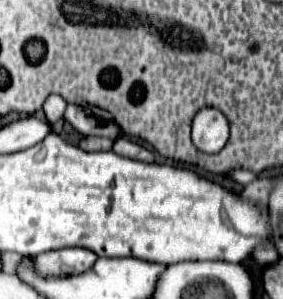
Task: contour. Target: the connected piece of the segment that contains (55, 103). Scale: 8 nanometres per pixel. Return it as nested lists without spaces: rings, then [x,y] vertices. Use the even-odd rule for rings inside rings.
[[[59,95],[47,97],[47,101],[45,101],[45,105],[43,105],[43,111],[45,111],[45,115],[47,115],[47,121],[53,123],[53,121],[57,121],[57,119],[63,119],[65,107],[67,107],[67,103],[65,103],[63,97],[59,97]]]

